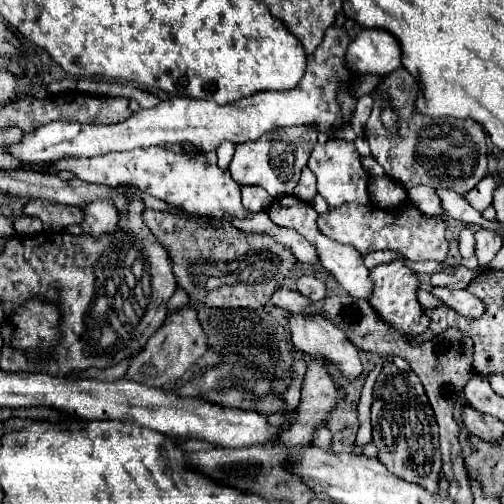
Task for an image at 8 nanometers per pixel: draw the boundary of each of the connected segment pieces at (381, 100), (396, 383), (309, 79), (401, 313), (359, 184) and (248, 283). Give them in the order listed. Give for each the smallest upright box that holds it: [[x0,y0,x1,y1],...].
[[364,68,486,194],[372,364,442,492],[6,28,356,164],[370,260,430,338],[308,138,370,208],[144,210,298,308]]

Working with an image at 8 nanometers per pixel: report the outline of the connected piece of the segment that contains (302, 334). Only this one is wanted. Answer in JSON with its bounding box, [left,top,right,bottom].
[288,314,362,380]

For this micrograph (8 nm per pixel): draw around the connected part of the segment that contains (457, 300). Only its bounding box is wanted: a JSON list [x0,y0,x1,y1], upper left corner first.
[432,288,484,318]

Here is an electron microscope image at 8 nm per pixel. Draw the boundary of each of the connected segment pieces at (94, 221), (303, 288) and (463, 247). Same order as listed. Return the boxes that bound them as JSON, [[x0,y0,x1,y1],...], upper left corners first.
[[80,200,118,236],[298,276,326,300],[460,228,476,258]]

